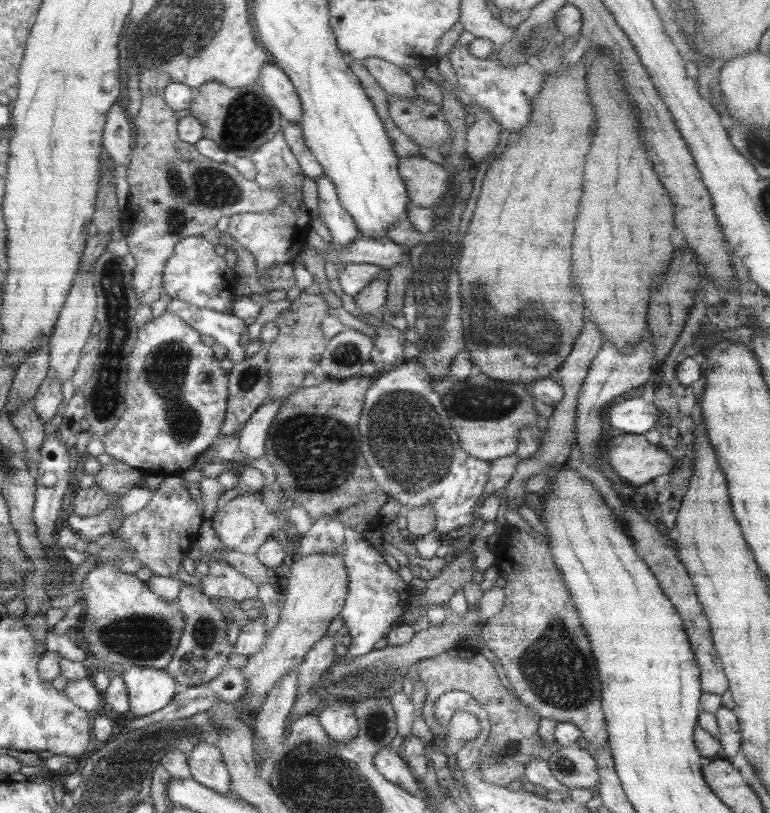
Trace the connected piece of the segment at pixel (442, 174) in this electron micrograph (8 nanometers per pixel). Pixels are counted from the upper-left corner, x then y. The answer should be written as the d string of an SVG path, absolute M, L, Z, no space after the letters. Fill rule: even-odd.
M424 156L399 159L398 172L404 179L408 198L418 208L436 206L450 190L450 173Z

